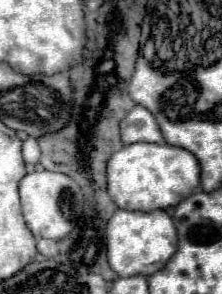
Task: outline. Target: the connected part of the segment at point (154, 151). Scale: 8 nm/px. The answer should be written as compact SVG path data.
M133 143L125 145L121 151L113 153L107 163L107 193L119 209L131 209L139 213L151 213L151 209L167 209L179 205L191 193L199 189L199 163L193 153L173 145L157 143Z

